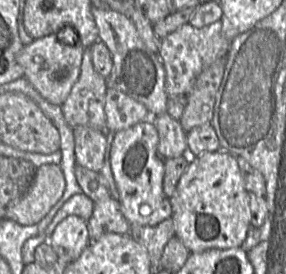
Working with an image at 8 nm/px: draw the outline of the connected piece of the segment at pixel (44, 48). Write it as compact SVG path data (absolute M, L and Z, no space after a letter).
M49 35L32 41L31 44L22 47L17 55L17 63L22 67L24 78L32 85L32 87L49 103L60 106L69 96L73 85L79 78L81 63L84 55L84 47L77 43L68 42L70 45L64 44L64 39Z

